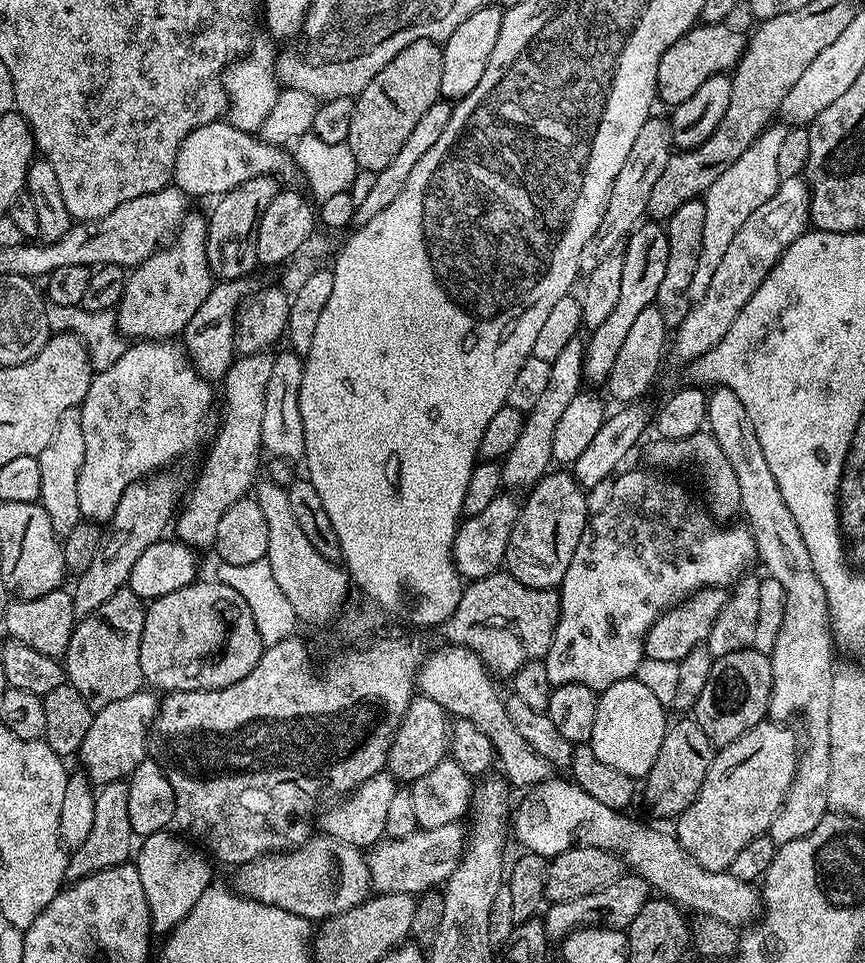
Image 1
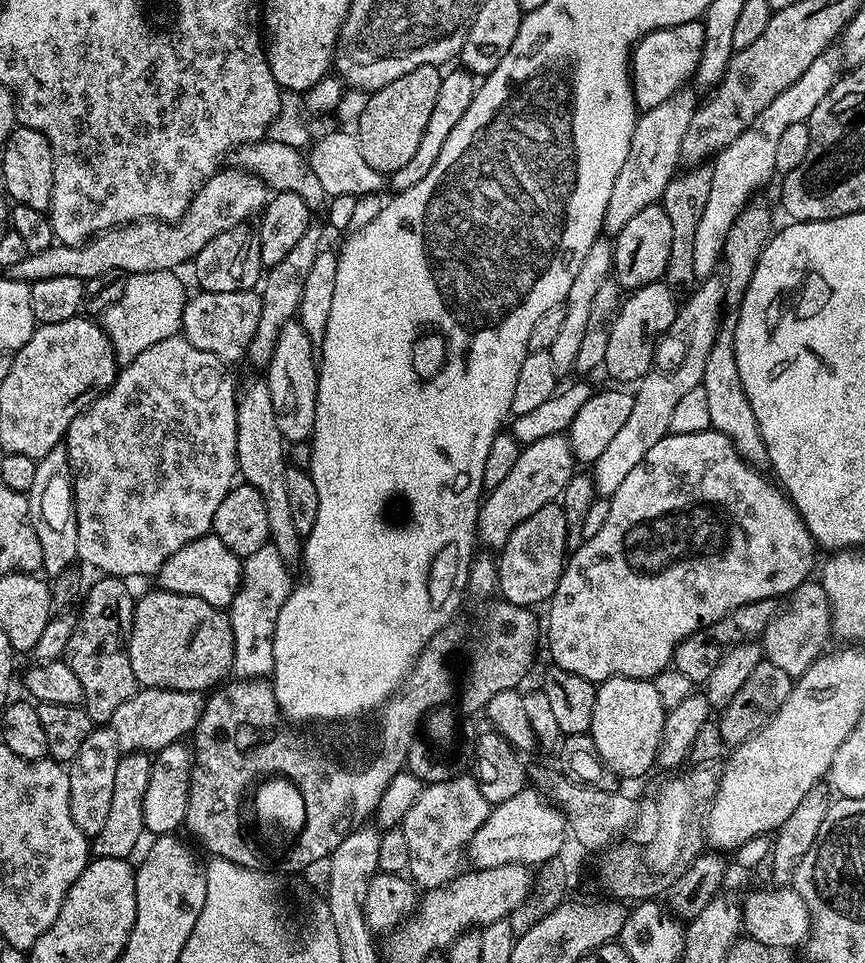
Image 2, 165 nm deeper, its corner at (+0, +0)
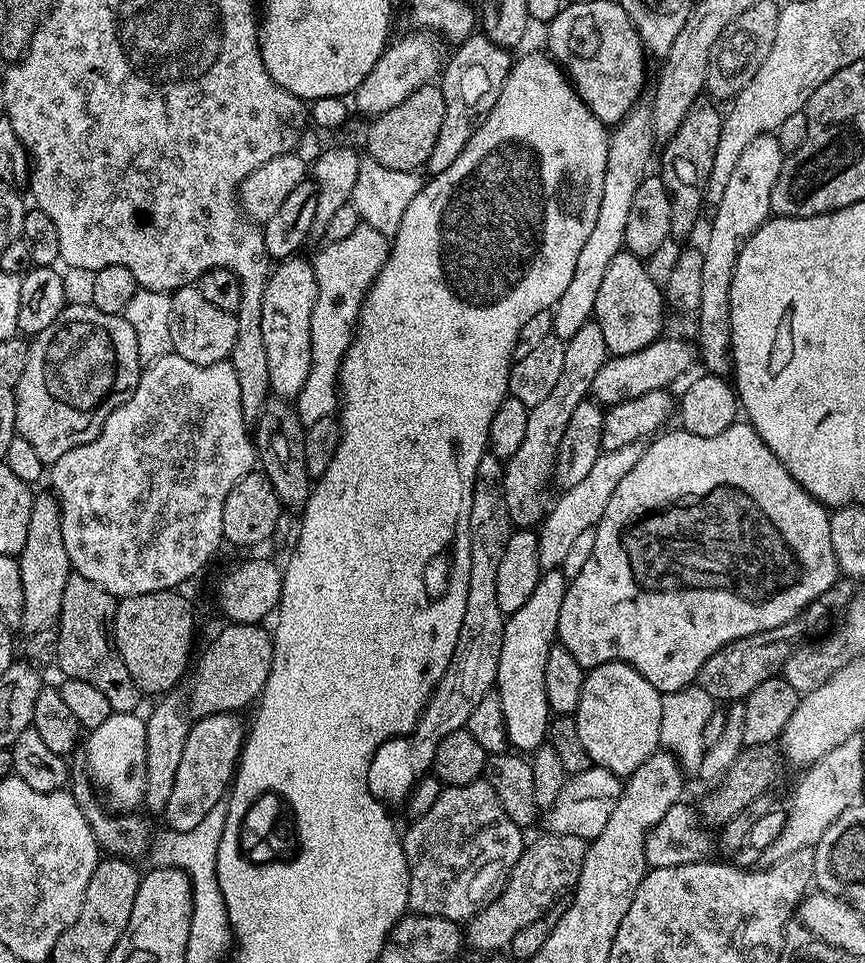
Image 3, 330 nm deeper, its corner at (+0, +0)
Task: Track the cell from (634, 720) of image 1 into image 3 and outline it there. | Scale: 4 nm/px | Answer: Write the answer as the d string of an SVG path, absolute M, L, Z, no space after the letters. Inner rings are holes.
M620 660L587 669L582 682L582 698L578 698L578 710L574 715L578 738L593 765L610 770L621 778L638 770L638 766L642 766L642 762L646 762L646 758L650 758L661 747L662 693L650 686L650 682L646 682L646 678L638 674L638 670Z

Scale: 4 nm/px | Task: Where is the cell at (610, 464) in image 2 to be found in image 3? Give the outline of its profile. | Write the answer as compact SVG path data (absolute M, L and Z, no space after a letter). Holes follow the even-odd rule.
M643 443L622 446L622 450L601 451L598 462L594 462L590 474L578 482L578 486L563 489L560 497L545 511L543 520L538 525L538 562L541 569L560 568L572 544L585 530L596 527L596 523L606 514L606 505L618 487L618 482L634 470L638 458L642 458L645 445Z

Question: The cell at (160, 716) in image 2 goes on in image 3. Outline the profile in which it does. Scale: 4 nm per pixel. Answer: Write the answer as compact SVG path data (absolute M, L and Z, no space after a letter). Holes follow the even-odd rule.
M225 623L225 628L208 644L208 649L200 656L200 665L191 673L192 685L186 691L186 707L193 717L209 716L230 712L239 713L239 708L255 705L259 701L266 678L270 674L272 665L272 632L264 629L260 624Z

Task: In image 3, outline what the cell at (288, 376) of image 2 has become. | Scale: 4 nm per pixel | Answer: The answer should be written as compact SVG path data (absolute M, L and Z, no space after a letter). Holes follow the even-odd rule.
M300 259L279 261L271 269L266 294L262 296L262 339L266 346L266 366L270 366L270 389L289 402L295 401L302 386L306 386L306 374L310 374L310 314L314 314L314 302L318 298L318 282L311 263Z

